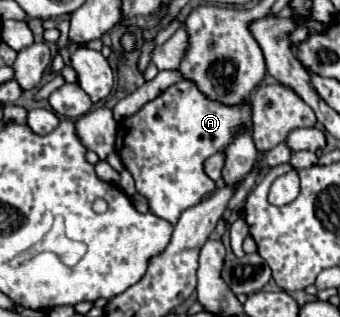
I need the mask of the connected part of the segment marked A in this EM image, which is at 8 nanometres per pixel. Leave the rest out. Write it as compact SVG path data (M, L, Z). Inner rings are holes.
M185 79L117 123L115 153L133 175L137 193L149 201L151 213L175 225L185 209L215 191L215 181L207 177L203 163L209 155L223 151L241 127L251 133L249 99L241 105L223 105L205 97L193 81Z

